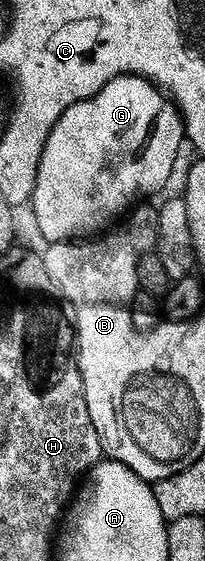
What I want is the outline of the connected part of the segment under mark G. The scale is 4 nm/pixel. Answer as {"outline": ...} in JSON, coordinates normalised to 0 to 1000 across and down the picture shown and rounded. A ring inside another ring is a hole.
{"outline":[[[620,135],[537,141],[537,148],[517,148],[517,155],[498,155],[498,162],[478,162],[459,171],[424,173],[341,191],[322,191],[322,198],[302,198],[283,219],[263,219],[263,226],[224,248],[224,262],[205,262],[205,283],[185,291],[176,324],[166,326],[166,340],[156,342],[156,357],[146,360],[156,387],[176,392],[180,412],[220,422],[220,431],[249,433],[263,430],[429,426],[454,419],[483,417],[493,412],[522,410],[551,399],[541,394],[580,380],[590,383],[620,381],[649,367],[698,360],[683,358],[698,351],[722,351],[737,344],[771,342],[834,319],[839,299],[859,294],[859,278],[878,273],[878,257],[893,260],[902,251],[898,212],[878,207],[878,198],[859,193],[854,180],[805,171],[746,146],[712,143],[707,137]]]}

